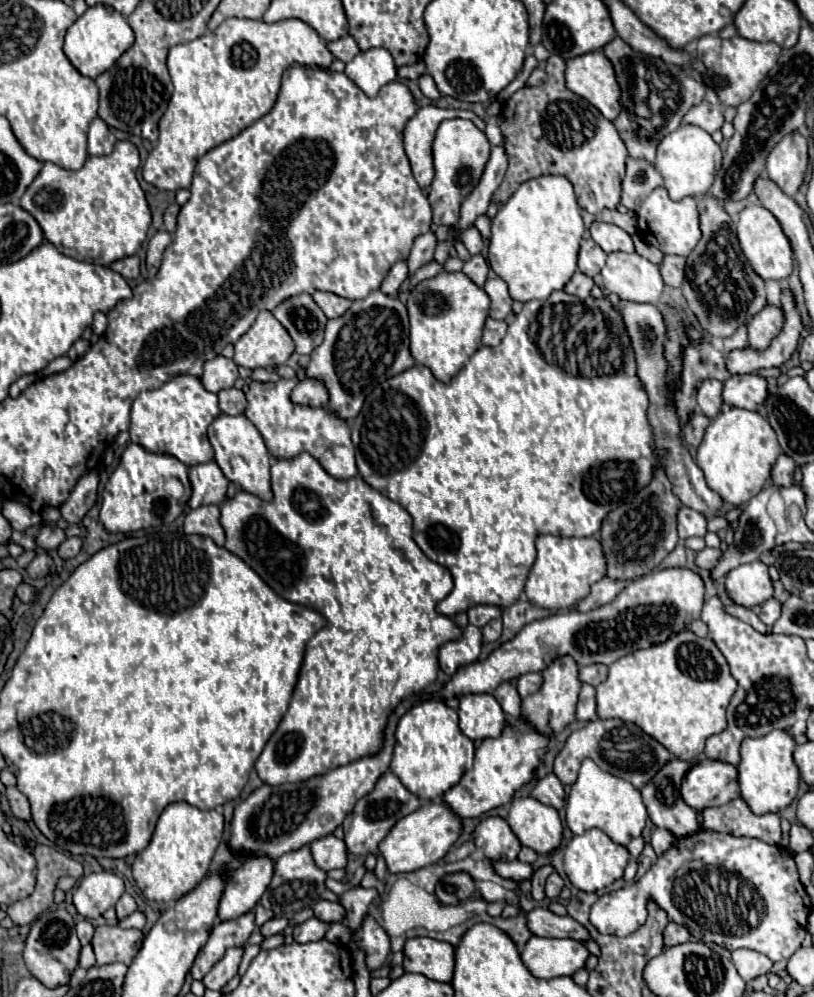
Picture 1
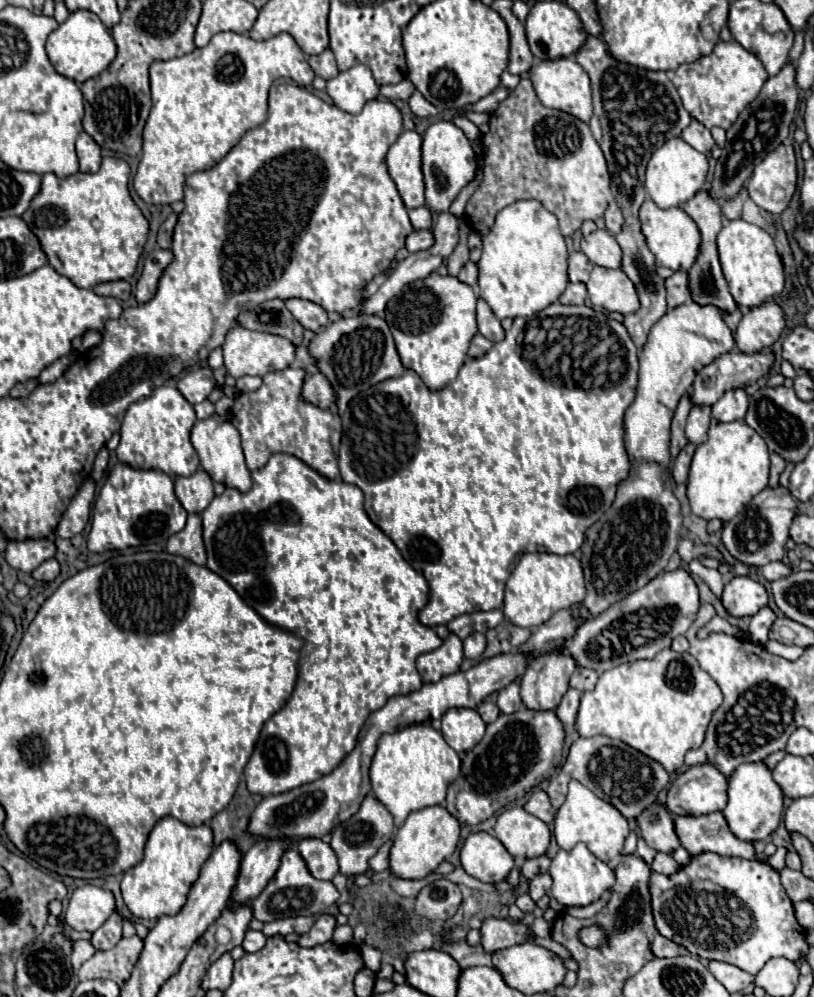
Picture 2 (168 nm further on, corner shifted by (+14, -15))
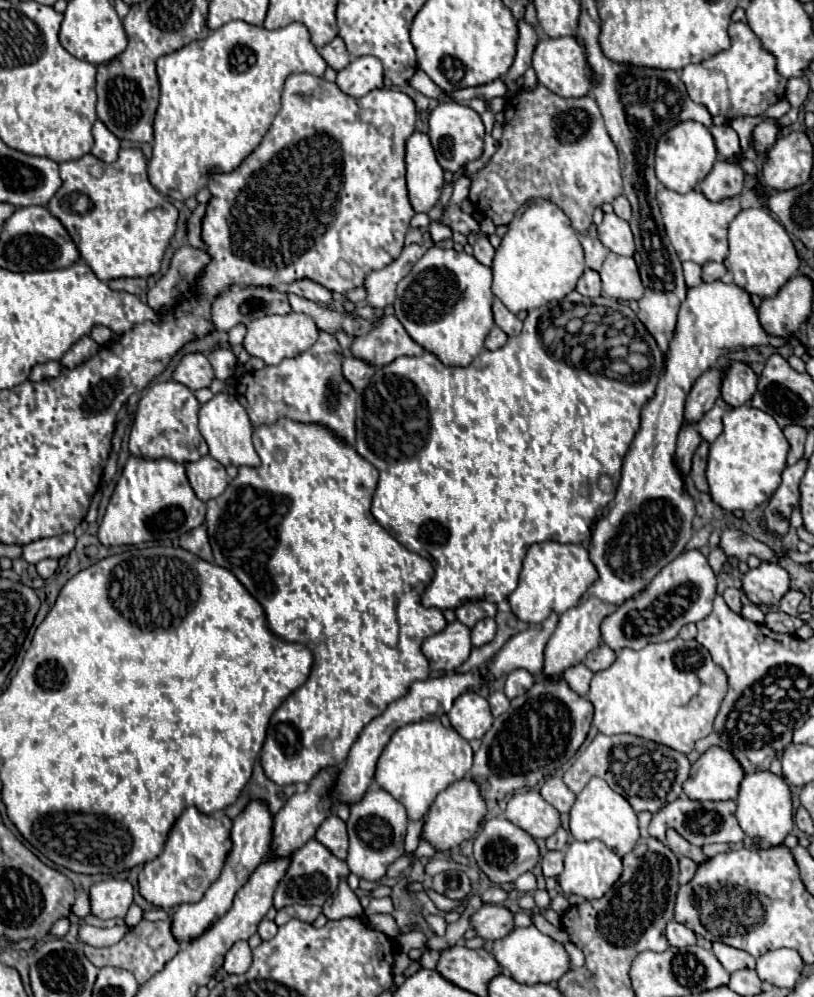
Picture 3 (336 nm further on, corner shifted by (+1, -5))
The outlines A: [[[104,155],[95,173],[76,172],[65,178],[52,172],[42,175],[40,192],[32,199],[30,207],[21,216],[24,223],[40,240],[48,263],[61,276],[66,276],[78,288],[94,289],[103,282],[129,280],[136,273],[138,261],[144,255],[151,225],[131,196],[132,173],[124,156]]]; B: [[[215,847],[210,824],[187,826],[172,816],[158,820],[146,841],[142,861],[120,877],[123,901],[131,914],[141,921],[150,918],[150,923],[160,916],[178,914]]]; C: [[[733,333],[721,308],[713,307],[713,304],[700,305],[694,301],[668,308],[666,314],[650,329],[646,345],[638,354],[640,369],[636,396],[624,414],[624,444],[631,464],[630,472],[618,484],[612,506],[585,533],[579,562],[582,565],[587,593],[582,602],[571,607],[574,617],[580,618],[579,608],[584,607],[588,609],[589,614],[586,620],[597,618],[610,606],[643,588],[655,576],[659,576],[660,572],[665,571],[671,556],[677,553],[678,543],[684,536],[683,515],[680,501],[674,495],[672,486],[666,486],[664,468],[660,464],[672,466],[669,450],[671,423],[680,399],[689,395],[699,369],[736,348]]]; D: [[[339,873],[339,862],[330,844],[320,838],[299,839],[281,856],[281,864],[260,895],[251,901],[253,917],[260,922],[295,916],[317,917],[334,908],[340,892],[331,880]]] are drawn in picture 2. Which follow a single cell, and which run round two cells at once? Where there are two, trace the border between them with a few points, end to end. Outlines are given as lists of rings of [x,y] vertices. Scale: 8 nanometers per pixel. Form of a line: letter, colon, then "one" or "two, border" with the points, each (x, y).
A: one
B: one
C: one
D: two, border (294, 846), (307, 865), (307, 869), (317, 879), (327, 879), (330, 881)

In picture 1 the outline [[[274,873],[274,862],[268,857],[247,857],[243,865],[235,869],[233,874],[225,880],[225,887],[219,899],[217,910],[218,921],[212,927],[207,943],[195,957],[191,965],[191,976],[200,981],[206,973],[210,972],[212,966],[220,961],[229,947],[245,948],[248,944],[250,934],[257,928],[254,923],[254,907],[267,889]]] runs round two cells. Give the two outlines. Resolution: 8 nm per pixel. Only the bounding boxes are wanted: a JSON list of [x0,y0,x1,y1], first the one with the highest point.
[[217,857,274,921],[191,912,257,981]]

